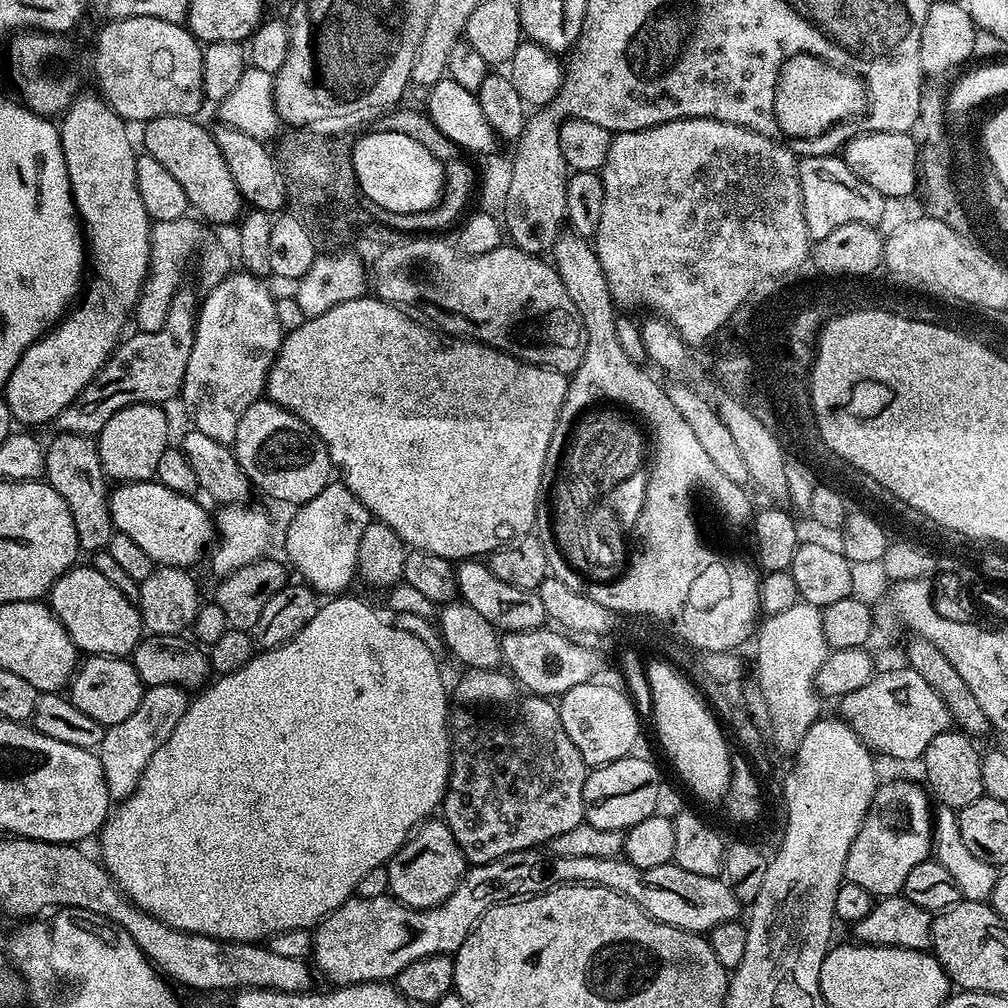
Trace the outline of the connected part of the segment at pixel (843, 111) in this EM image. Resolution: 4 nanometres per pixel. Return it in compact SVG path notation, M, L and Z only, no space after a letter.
M808 55L795 56L784 64L775 96L775 112L781 133L792 140L819 139L836 124L858 115L861 117L869 104L870 97L864 81L828 61Z

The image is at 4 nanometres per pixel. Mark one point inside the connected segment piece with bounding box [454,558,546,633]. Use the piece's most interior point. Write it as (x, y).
(508, 608)

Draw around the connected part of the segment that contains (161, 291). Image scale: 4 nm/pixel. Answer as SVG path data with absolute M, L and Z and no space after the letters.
M191 217L170 219L167 222L155 221L151 228L150 252L151 261L148 264L148 276L143 282L139 298L134 309L135 327L146 333L156 333L165 324L173 294L180 287L182 270L190 254L201 246L204 232L201 226L192 221Z

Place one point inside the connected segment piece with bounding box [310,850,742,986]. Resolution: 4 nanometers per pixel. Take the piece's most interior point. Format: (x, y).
(366, 940)

